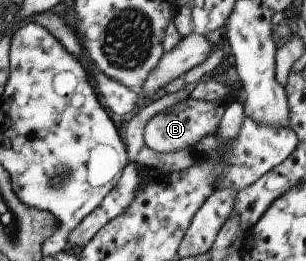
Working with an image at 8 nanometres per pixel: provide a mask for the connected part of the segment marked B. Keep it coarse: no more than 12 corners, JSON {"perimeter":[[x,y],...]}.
{"perimeter":[[187,98],[143,129],[155,153],[199,147],[215,133],[229,98]]}

